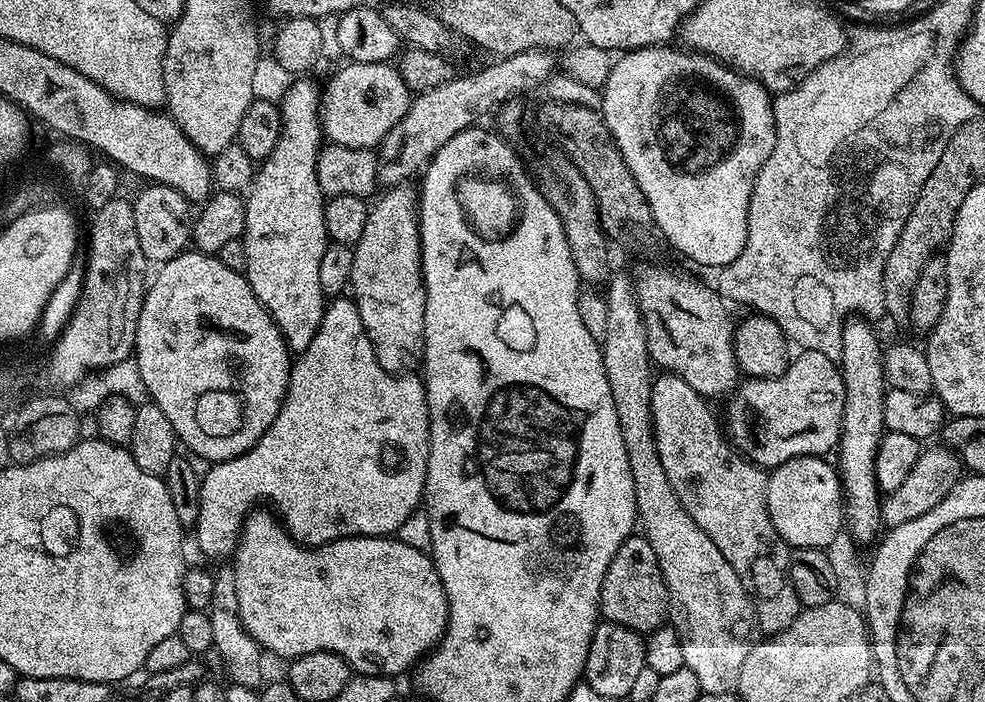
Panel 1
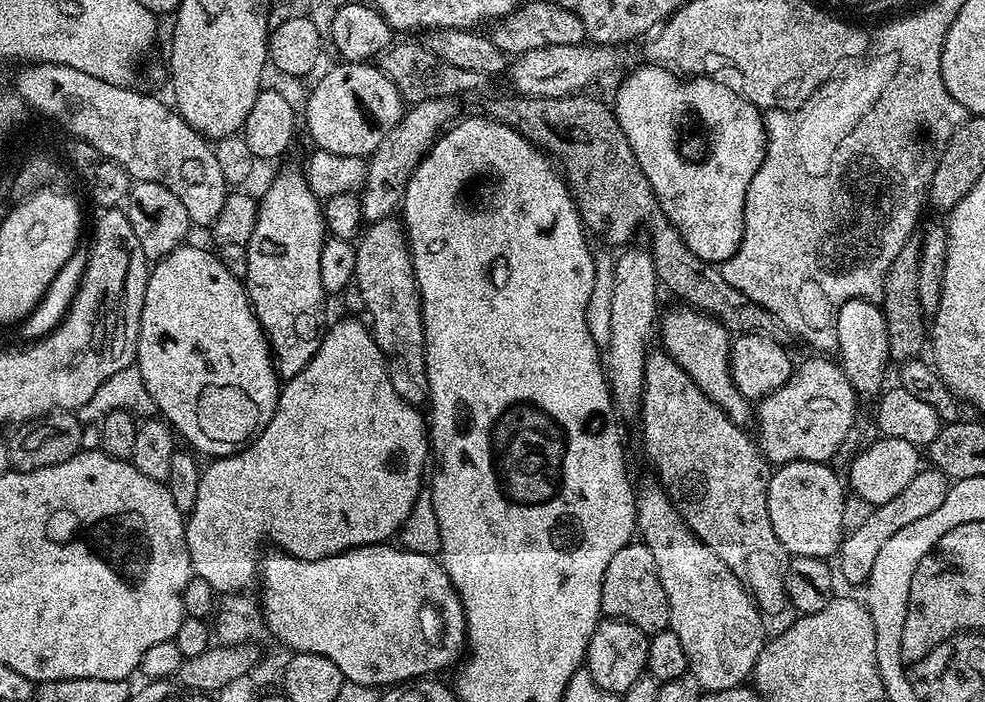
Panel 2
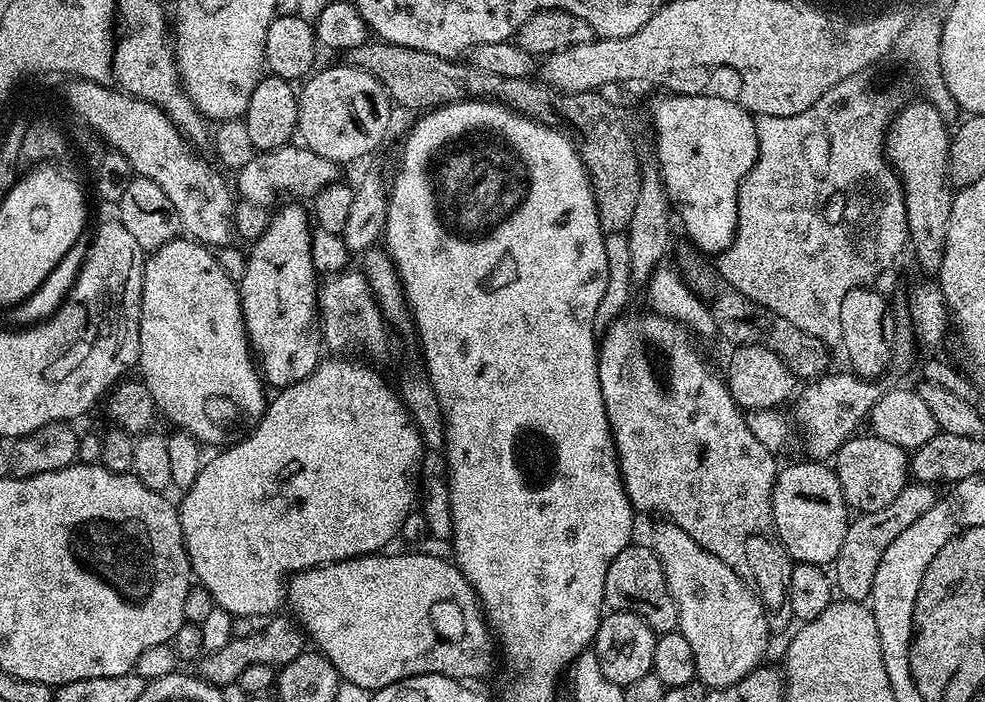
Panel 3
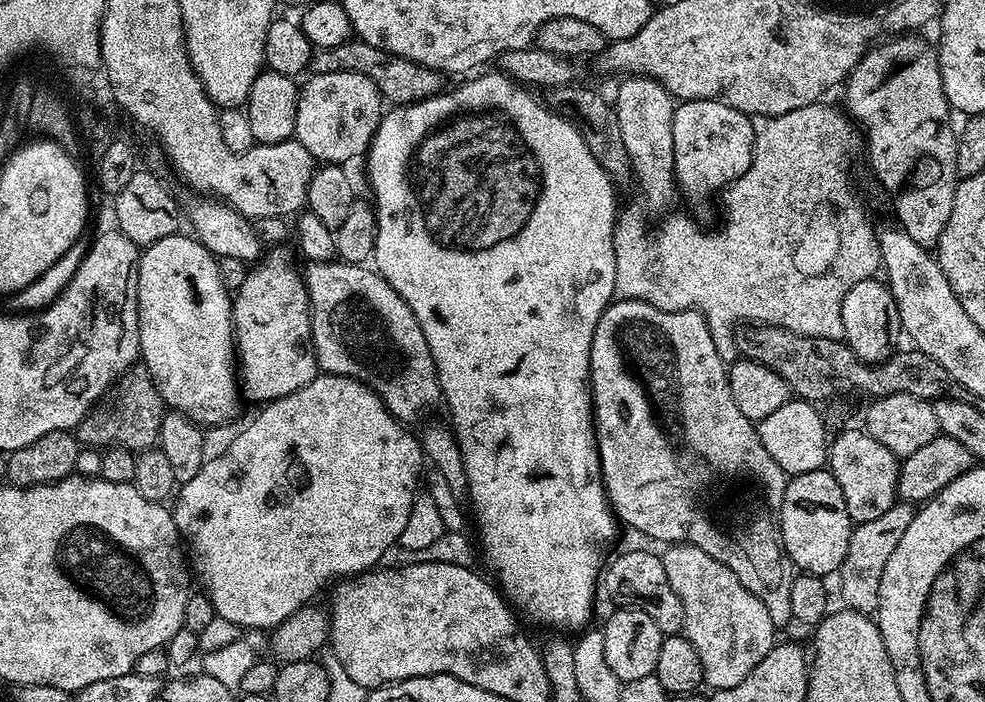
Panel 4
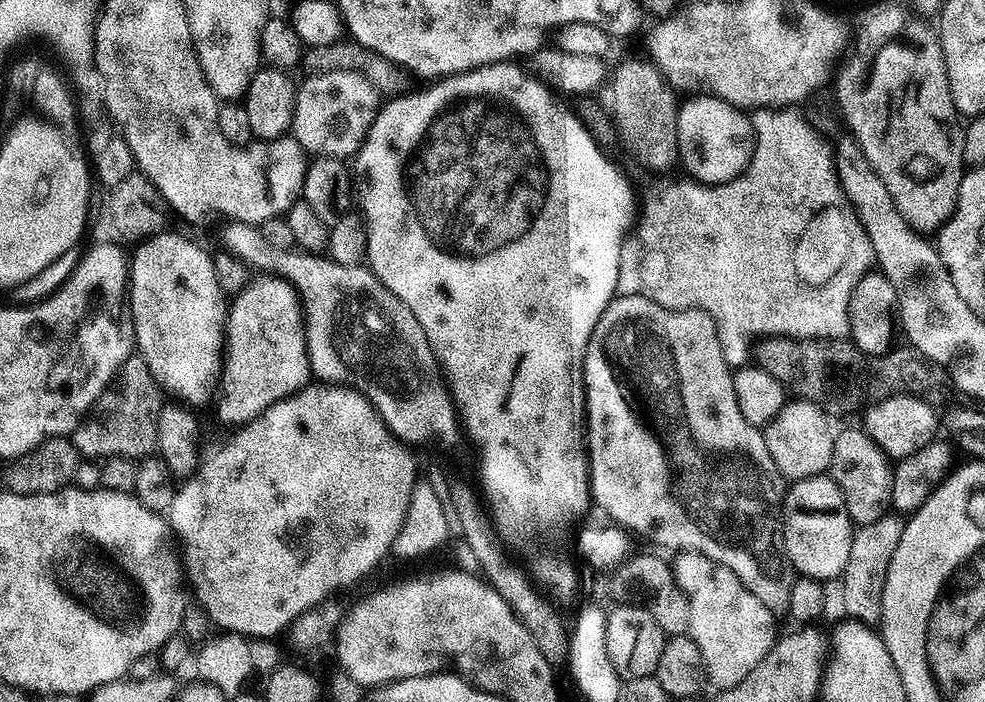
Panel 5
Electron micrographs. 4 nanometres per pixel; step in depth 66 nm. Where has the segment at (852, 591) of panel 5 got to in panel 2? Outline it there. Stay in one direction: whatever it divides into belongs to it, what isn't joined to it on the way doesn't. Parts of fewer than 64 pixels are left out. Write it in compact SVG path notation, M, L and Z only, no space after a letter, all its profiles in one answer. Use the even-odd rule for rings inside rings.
M928 466L916 475L914 482L910 482L910 486L906 486L906 490L902 490L902 494L890 498L890 502L875 505L869 511L872 513L853 532L851 529L843 537L838 553L839 575L841 577L844 575L852 584L867 585L870 570L874 566L874 558L878 558L882 546L886 546L886 542L890 542L890 538L894 538L894 534L898 534L898 530L902 530L902 526L910 526L910 522L918 522L918 518L926 518L926 514L938 510L938 506L942 506L942 502L946 498L949 487L948 477Z

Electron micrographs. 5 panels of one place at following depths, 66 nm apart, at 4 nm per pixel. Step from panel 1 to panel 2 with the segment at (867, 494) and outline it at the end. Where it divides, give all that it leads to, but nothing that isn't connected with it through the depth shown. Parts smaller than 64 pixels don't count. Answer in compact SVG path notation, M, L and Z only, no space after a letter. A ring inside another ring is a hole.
M847 300L838 310L836 325L836 352L841 370L846 374L846 378L850 378L856 393L864 395L865 392L866 395L875 397L881 391L880 383L884 380L884 371L887 370L888 364L890 365L888 331L883 307L870 300Z

